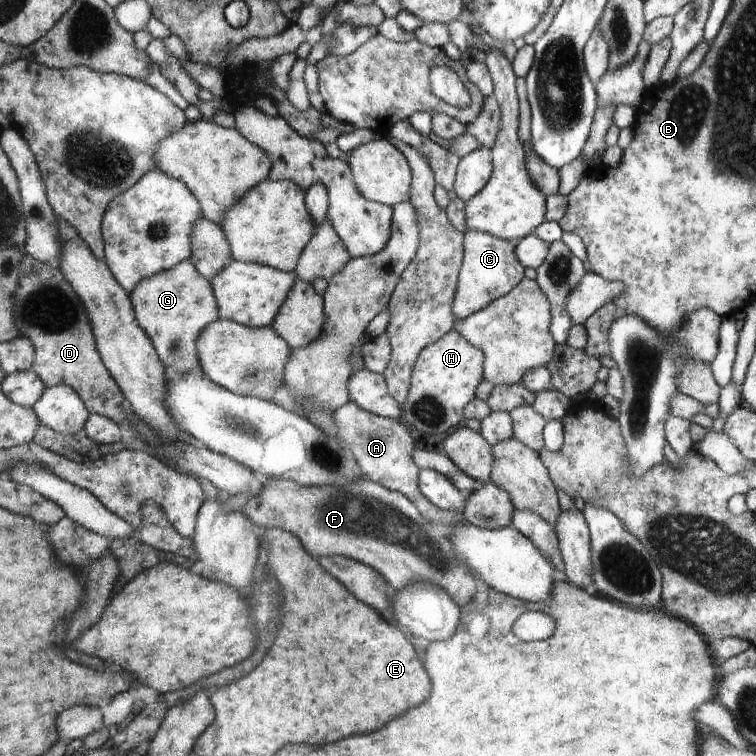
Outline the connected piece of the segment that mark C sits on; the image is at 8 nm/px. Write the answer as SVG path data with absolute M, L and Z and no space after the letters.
M476 230L464 233L464 260L458 272L458 288L452 300L454 318L464 319L491 305L497 298L506 296L525 277L523 263L515 253L515 243L494 238L494 235Z

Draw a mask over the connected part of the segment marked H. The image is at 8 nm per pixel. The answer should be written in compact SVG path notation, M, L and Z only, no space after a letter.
M454 329L450 330L448 334L444 334L435 343L425 346L414 363L408 396L406 402L401 404L401 417L410 426L414 426L418 432L424 432L424 434L444 434L450 428L456 428L462 422L462 408L475 399L476 387L483 379L483 362L485 360L486 356L483 354L483 350L480 350Z

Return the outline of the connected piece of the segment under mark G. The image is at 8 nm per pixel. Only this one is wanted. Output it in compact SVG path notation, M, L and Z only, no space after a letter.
M188 259L180 262L179 265L172 266L172 269L164 270L150 278L144 278L143 282L140 282L139 286L136 286L136 289L133 292L130 292L131 303L135 309L136 322L139 323L141 327L146 331L147 335L151 338L151 341L155 345L156 352L159 354L160 362L163 363L163 366L172 374L172 378L176 374L188 374L192 370L200 369L199 353L196 350L196 342L199 341L200 334L206 328L207 325L210 325L211 322L219 319L219 307L218 300L215 298L214 288L211 286L210 280L206 279L198 271L198 268L191 263Z

